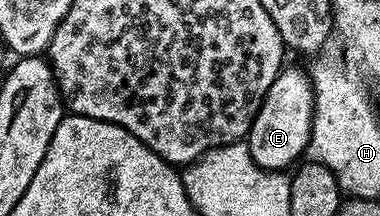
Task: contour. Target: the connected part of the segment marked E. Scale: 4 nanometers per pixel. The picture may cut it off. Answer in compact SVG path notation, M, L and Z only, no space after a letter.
M282 67L275 82L271 82L271 90L267 90L247 137L251 158L269 172L288 169L288 164L296 165L306 155L313 129L313 82L310 73L306 69L304 72L301 68L289 67Z

